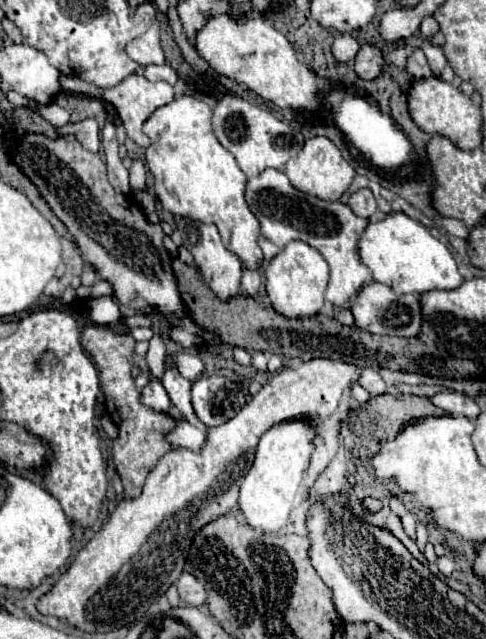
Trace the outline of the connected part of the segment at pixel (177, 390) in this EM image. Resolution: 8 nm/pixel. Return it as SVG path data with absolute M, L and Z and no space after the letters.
M169 362L169 364L165 366L165 374L163 374L161 382L163 382L163 386L165 386L171 402L175 404L175 408L181 412L181 416L183 416L189 424L193 424L193 426L197 426L199 430L205 432L207 426L195 416L193 406L191 406L191 382L185 380L185 378L179 374L179 370L177 370L177 366L175 366L173 362Z

